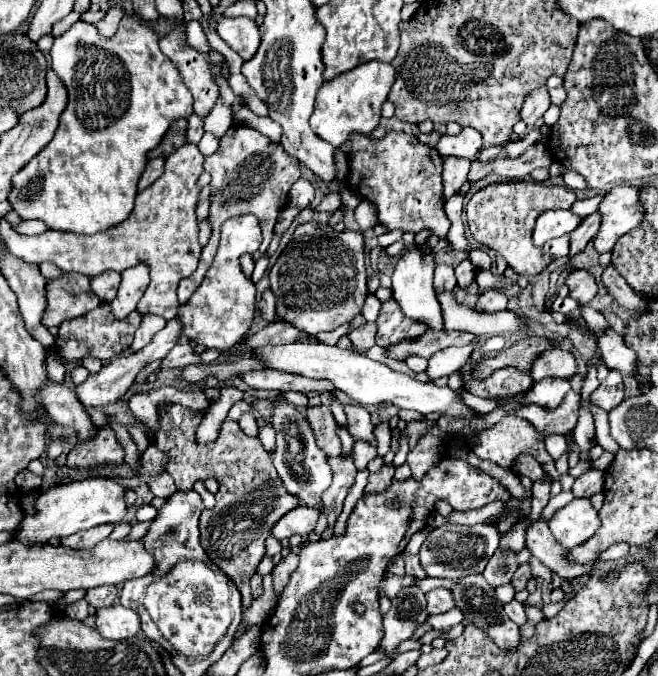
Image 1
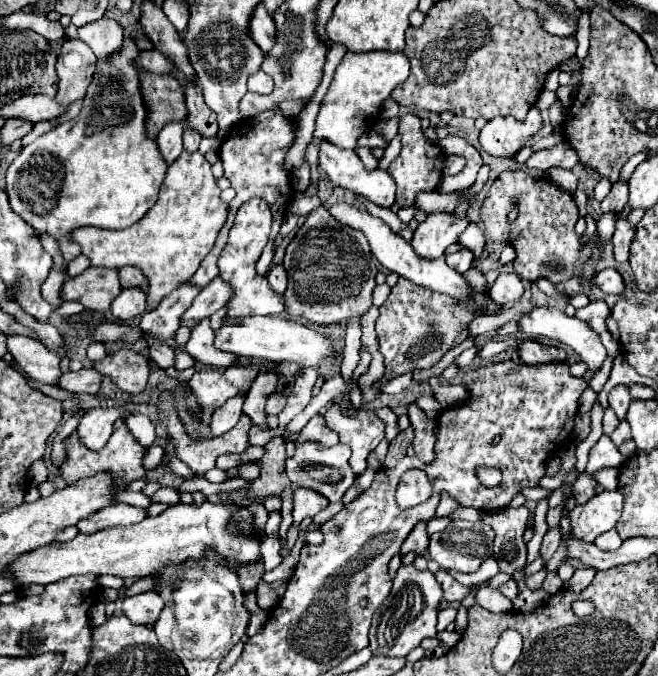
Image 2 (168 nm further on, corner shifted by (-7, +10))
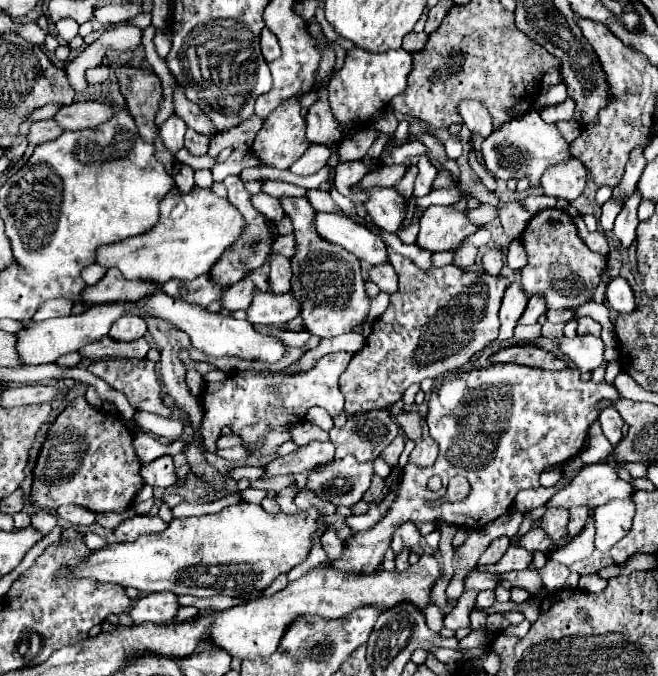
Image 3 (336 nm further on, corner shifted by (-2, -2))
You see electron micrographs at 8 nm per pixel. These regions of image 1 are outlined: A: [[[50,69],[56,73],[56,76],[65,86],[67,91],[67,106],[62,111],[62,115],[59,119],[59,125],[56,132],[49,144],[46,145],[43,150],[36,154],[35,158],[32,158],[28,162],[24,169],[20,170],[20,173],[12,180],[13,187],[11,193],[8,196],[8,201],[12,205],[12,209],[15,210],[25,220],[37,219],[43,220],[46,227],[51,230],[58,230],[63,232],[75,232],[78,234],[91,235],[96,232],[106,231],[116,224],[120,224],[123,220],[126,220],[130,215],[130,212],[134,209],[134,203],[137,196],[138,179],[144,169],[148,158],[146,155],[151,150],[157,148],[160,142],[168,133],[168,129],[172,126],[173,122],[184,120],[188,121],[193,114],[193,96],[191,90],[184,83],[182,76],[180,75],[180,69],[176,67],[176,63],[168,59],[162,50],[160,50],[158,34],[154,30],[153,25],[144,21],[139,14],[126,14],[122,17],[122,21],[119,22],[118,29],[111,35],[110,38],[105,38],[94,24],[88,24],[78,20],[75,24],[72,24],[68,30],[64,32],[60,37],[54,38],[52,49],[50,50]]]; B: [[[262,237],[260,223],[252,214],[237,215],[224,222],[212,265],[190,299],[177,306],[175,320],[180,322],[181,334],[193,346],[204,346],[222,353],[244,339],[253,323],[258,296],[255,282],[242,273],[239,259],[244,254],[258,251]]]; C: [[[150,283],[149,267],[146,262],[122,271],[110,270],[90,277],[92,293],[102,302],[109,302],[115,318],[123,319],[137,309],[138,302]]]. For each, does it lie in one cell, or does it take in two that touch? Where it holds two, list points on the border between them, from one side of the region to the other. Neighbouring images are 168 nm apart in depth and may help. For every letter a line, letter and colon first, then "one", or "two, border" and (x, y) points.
A: one
B: one
C: two, border (121, 273), (115, 295), (110, 302)

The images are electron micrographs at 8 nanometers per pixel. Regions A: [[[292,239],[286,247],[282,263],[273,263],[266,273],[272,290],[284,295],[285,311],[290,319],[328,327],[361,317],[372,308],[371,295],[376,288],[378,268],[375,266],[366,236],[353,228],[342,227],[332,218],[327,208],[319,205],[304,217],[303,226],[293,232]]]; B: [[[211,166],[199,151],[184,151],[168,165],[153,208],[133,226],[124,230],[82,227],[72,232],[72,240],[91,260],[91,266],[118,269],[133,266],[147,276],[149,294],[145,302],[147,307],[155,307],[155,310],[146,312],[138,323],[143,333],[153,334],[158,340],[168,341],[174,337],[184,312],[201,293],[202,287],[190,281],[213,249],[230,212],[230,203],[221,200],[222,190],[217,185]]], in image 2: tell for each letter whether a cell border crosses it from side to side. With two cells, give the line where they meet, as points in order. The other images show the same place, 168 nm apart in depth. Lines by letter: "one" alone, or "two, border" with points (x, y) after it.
A: two, border (282, 263), (287, 275), (284, 294)
B: two, border (189, 281), (184, 280), (180, 283), (155, 307)

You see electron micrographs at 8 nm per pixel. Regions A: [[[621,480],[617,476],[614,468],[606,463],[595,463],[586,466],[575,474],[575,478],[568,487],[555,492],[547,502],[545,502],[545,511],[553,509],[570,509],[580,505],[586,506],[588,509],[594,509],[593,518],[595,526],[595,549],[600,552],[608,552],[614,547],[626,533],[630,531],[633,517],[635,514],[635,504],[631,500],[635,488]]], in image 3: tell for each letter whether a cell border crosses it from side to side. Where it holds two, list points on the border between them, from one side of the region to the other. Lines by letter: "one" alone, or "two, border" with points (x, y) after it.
A: two, border (630, 498), (611, 499), (594, 507)

